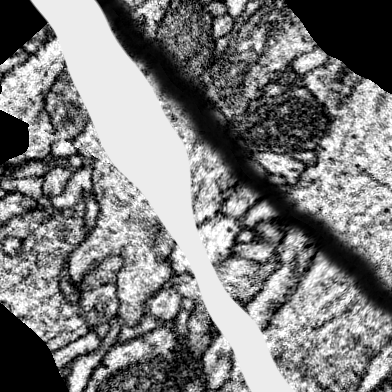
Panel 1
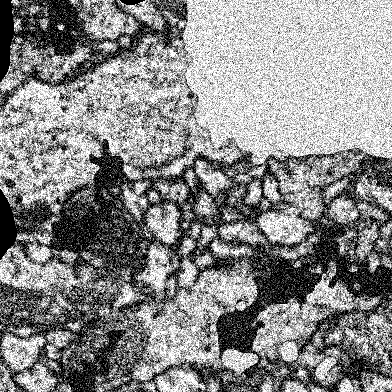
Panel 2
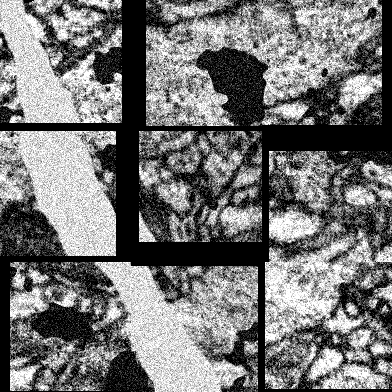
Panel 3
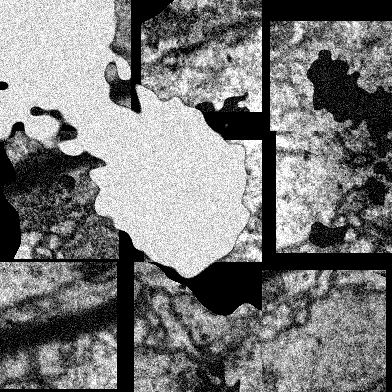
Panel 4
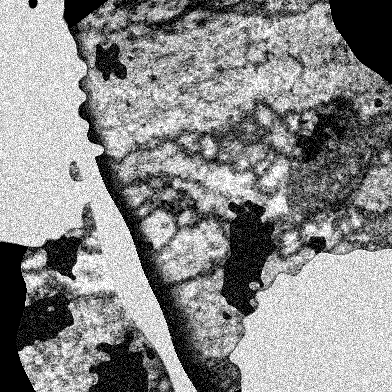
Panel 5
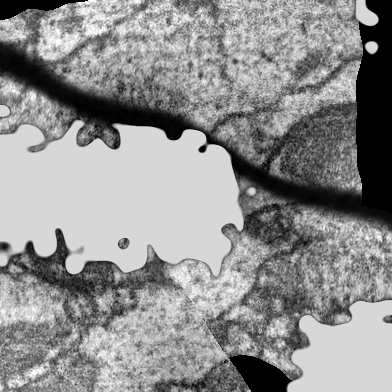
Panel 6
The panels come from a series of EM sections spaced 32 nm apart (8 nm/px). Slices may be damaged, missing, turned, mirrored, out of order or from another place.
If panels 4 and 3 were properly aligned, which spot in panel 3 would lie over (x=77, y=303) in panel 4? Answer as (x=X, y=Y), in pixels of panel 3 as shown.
(x=351, y=94)

